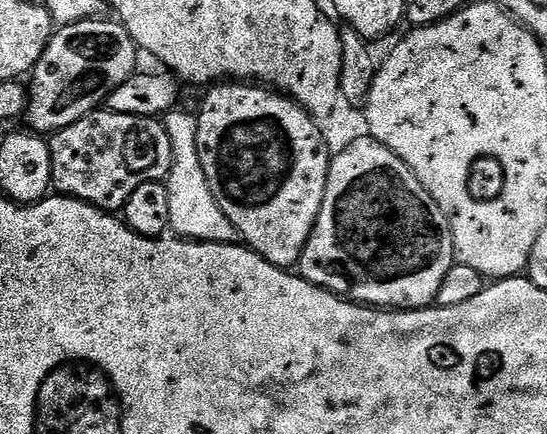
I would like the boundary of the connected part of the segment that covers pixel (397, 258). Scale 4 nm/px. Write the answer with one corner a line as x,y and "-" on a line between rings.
367,138
352,142
342,153
333,157
328,170
324,202
320,206
320,214
316,218
312,234
302,251
302,259
300,261
300,275
302,279
312,282
321,288
327,288
330,292
352,300
356,304
367,304
370,308
388,308
391,310
428,308
437,301
440,294
440,282
444,282
444,274
448,274
448,270
455,262
454,239
452,238
452,230
450,229
448,218
442,213
440,206
432,198
432,194
428,194
428,190
424,190
424,186
416,178
416,174
412,174
410,167
395,152
385,148
378,140

